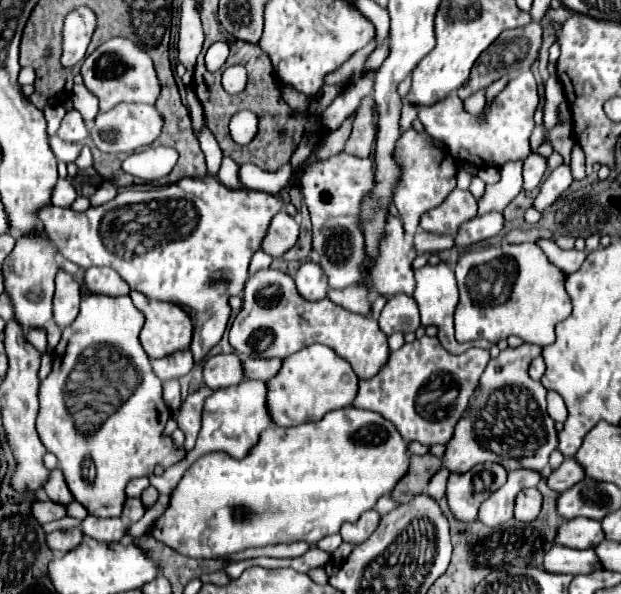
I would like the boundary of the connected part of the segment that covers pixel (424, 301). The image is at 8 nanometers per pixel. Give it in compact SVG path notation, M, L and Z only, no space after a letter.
M438 262L436 266L426 264L424 268L416 270L416 292L414 300L420 308L420 318L424 326L436 326L438 328L438 340L444 348L452 354L459 355L458 350L466 348L466 344L456 342L454 338L454 312L458 306L458 288L454 270L446 262Z

